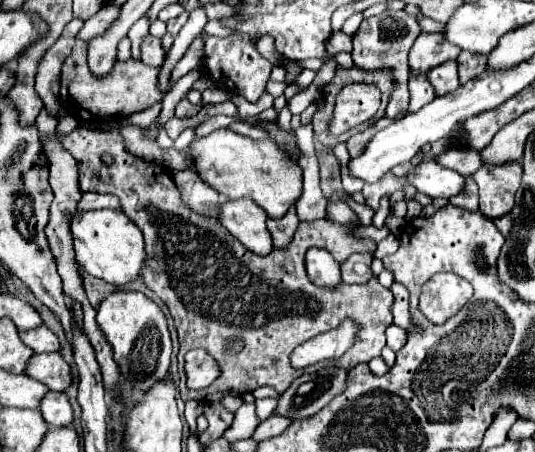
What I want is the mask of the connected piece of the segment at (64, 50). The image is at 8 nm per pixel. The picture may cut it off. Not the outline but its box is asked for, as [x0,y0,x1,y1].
[36,16,84,118]

